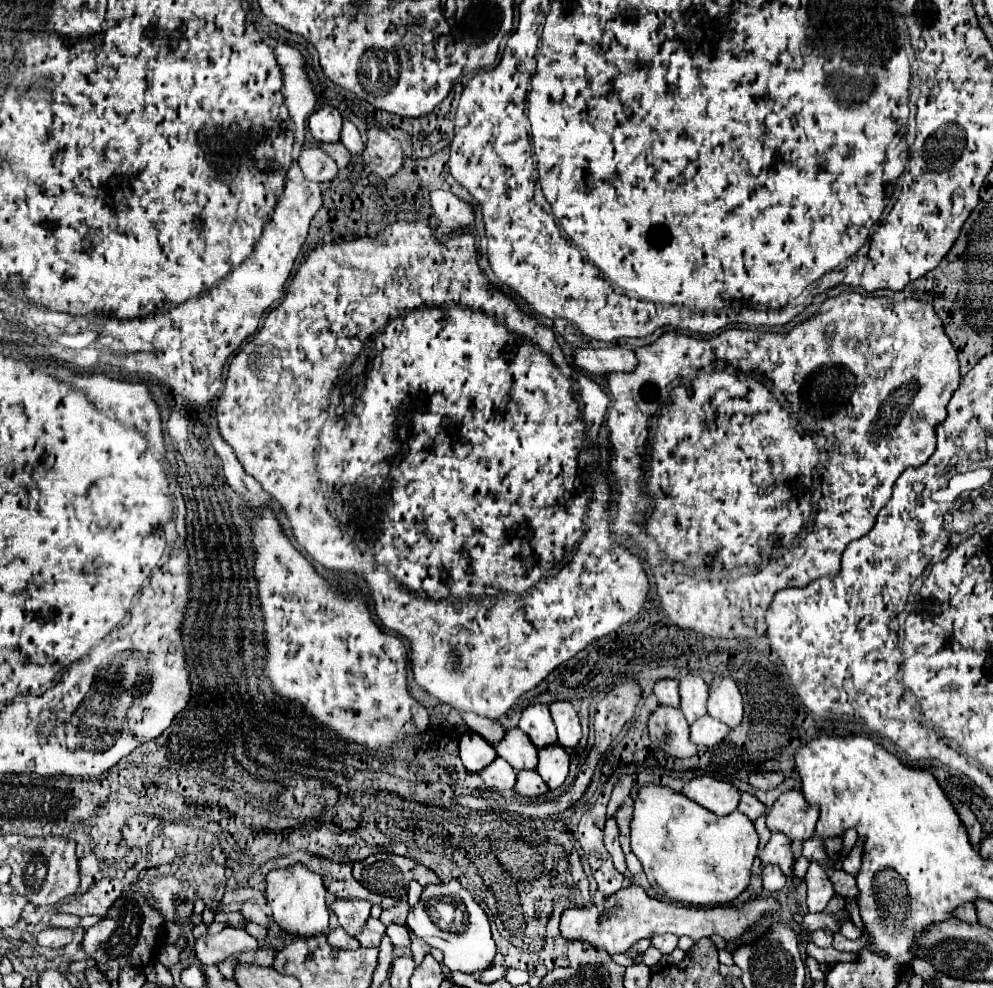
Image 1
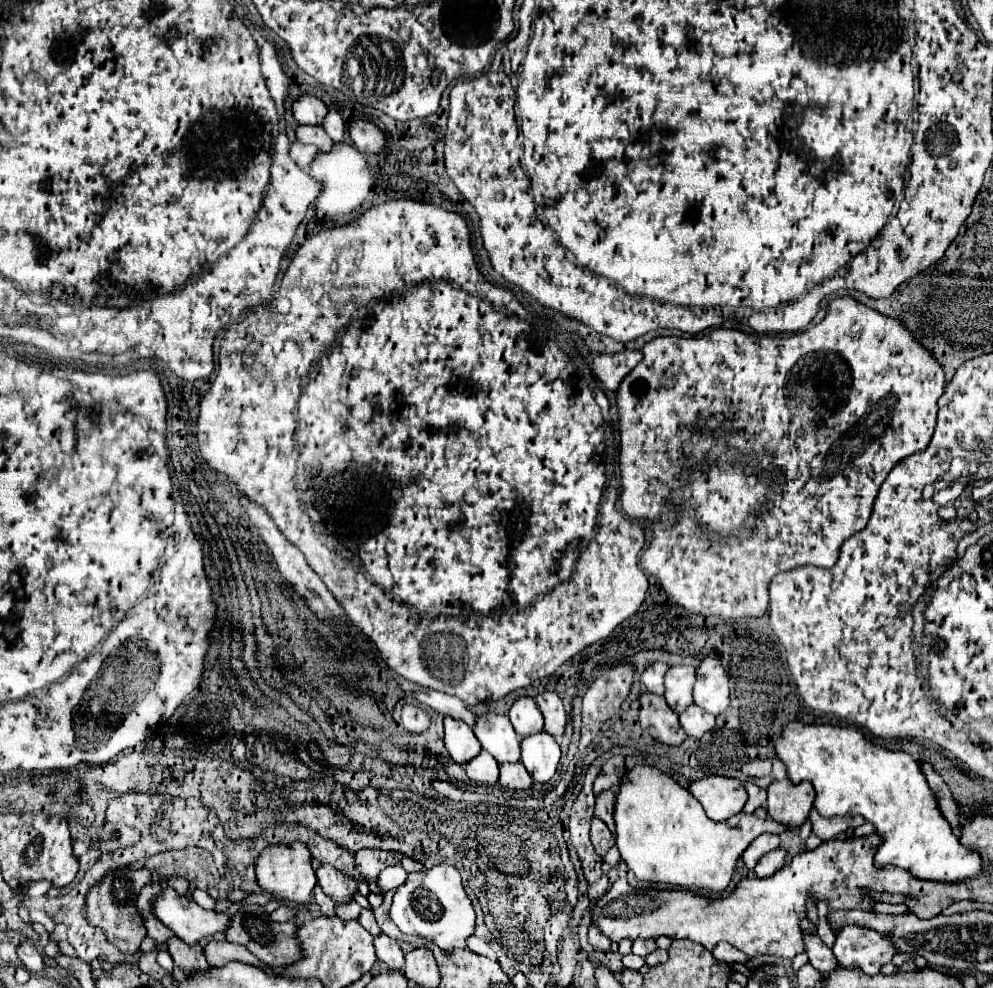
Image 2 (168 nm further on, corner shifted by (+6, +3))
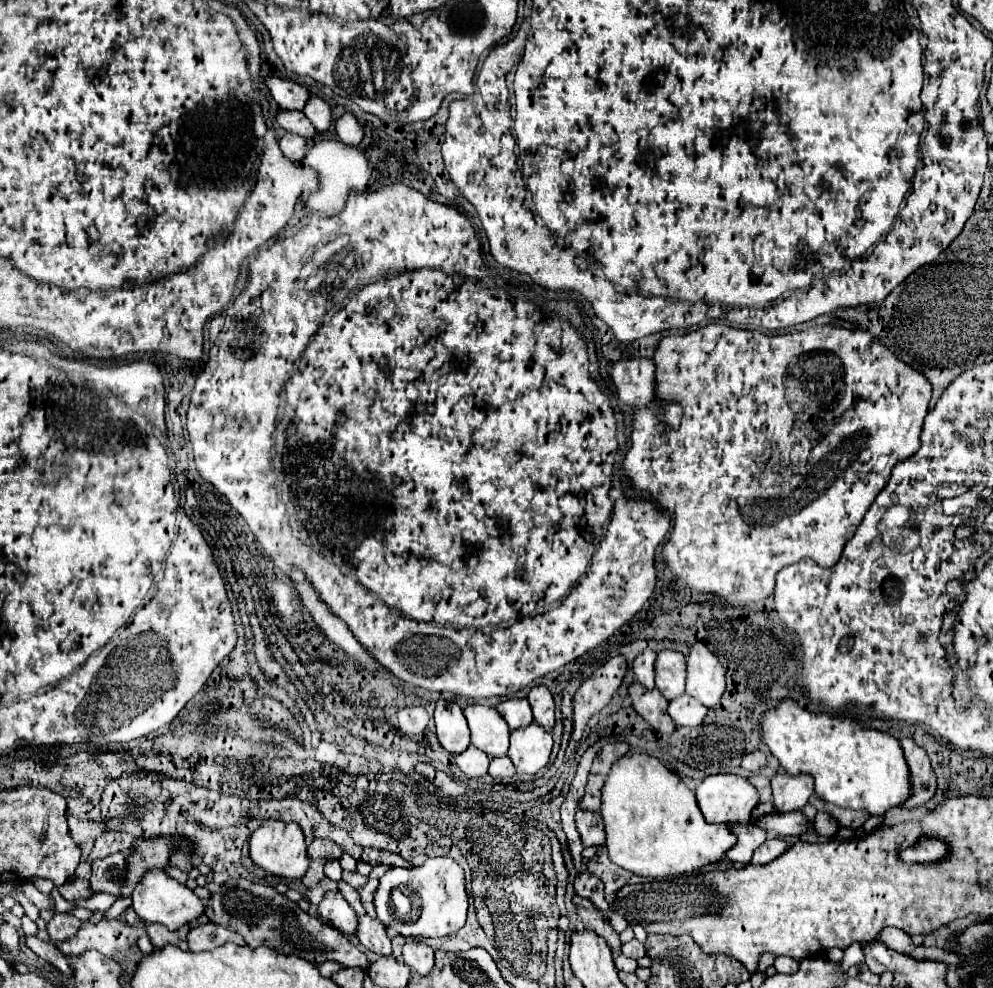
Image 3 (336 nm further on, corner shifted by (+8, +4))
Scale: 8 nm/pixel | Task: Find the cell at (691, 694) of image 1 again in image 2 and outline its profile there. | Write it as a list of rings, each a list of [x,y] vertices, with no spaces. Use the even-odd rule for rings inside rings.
[[[676,665],[670,667],[666,673],[666,693],[664,699],[668,701],[668,705],[676,711],[682,713],[686,707],[690,707],[692,701],[692,687],[696,681],[696,669],[688,667],[688,665]]]

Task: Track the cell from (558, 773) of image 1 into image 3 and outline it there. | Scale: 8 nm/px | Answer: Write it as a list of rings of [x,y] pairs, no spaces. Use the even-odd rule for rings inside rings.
[[[532,722],[526,728],[512,730],[508,758],[512,760],[518,772],[524,774],[540,772],[548,764],[550,752],[552,752],[552,736],[538,724]]]

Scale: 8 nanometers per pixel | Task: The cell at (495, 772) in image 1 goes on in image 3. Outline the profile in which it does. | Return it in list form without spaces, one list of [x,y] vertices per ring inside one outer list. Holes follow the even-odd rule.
[[[468,746],[464,752],[456,754],[456,764],[460,766],[460,770],[470,776],[470,778],[480,778],[484,774],[488,774],[488,764],[490,764],[490,758],[480,752],[476,746]]]

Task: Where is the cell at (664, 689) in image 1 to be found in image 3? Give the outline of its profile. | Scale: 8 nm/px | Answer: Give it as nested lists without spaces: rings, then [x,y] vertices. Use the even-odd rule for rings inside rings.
[[[644,650],[634,658],[634,664],[632,664],[636,680],[646,688],[654,688],[654,668],[652,668],[654,660],[656,660],[656,652]]]

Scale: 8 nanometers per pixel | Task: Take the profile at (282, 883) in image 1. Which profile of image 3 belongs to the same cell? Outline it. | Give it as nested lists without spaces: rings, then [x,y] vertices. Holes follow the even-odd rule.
[[[264,820],[258,830],[250,836],[250,856],[254,864],[268,870],[274,876],[284,878],[302,878],[308,870],[308,854],[306,854],[306,842],[302,828],[296,822],[282,822],[282,820]]]

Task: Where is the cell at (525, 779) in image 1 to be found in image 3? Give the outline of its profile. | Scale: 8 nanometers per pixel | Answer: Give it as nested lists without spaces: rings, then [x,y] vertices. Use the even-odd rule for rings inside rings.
[[[508,756],[492,758],[488,770],[490,770],[490,776],[492,776],[492,778],[508,778],[508,776],[516,774],[516,768],[514,768],[514,764],[508,760]]]

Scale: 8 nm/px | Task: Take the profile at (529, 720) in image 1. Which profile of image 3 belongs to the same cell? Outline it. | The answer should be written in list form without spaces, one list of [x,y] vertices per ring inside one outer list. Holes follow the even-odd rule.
[[[510,698],[510,700],[504,700],[496,706],[498,714],[508,722],[510,730],[516,730],[516,728],[524,728],[532,722],[532,710],[530,710],[530,704],[526,698]]]

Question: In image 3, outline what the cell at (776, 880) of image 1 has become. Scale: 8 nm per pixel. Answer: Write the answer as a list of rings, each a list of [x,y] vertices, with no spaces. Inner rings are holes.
[[[768,838],[760,848],[756,848],[752,860],[756,860],[756,864],[768,864],[768,862],[776,860],[784,850],[786,850],[786,842],[784,840]]]

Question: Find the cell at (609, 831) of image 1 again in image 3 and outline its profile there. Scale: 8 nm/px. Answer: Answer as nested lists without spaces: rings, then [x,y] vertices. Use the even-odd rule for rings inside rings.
[[[576,810],[576,830],[580,832],[584,846],[600,846],[604,844],[604,824],[600,822],[598,812]]]

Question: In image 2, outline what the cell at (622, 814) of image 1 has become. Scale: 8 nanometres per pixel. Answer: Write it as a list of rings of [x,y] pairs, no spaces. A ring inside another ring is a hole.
[[[610,789],[610,791],[604,791],[602,795],[596,797],[596,811],[594,815],[598,815],[614,833],[614,839],[616,839],[616,825],[614,825],[614,819],[612,819],[612,813],[614,813],[614,801],[616,801],[616,793]]]

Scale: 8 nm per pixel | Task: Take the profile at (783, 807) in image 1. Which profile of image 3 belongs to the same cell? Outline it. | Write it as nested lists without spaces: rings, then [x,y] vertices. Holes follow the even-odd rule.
[[[776,774],[772,778],[772,800],[778,812],[802,810],[814,794],[814,780],[810,774]]]

